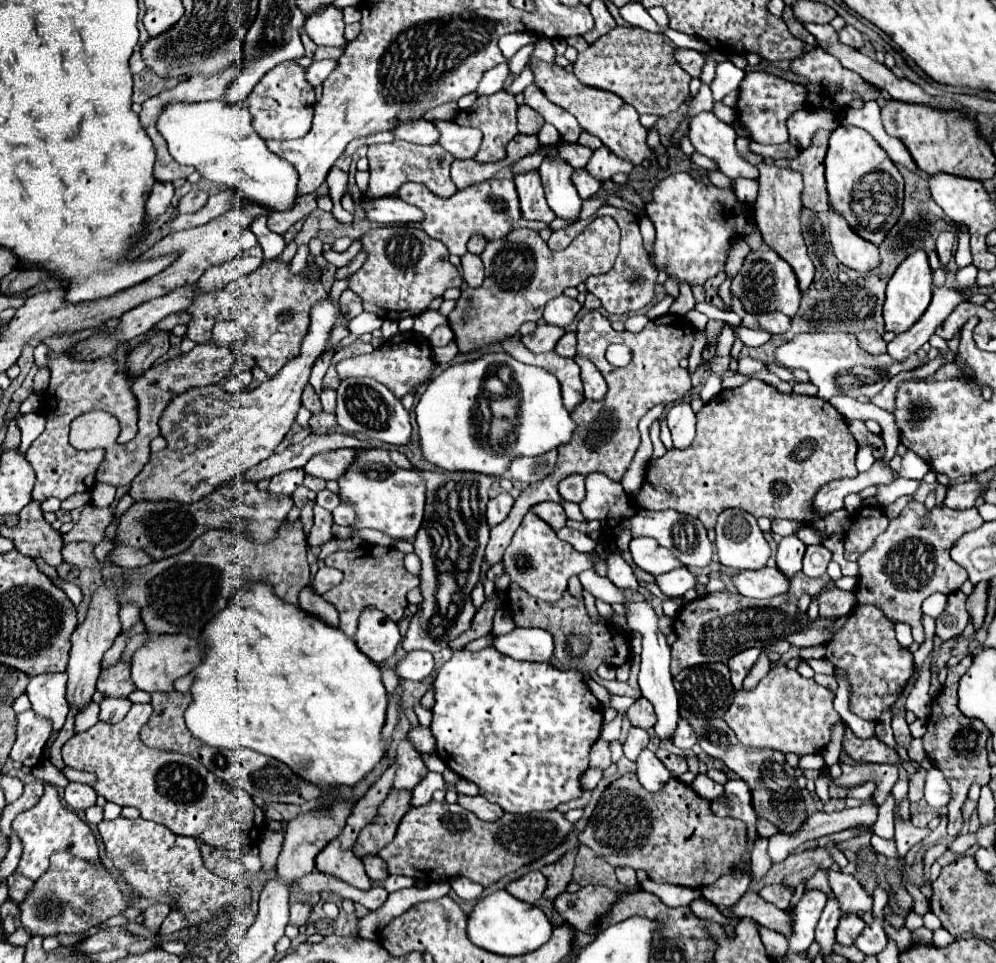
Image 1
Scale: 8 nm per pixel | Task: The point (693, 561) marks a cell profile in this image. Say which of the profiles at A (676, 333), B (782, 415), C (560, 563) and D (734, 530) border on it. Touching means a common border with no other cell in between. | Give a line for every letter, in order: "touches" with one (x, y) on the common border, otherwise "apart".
A: touches (604, 474)
B: touches (675, 510)
C: apart
D: touches (714, 550)

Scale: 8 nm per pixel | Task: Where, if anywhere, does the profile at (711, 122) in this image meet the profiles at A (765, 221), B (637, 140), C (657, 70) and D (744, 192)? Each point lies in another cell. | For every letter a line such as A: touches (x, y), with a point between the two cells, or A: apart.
A: touches (758, 173)
B: apart
C: apart
D: touches (746, 178)

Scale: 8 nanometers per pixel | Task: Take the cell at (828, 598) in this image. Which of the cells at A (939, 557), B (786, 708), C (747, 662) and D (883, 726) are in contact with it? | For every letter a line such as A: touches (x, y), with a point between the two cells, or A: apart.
A: touches (855, 597)
B: apart
C: apart
D: apart

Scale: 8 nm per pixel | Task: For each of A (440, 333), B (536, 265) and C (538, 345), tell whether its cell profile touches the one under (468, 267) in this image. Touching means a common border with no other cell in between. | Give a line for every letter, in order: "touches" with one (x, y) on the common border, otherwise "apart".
A: apart
B: touches (483, 272)
C: apart

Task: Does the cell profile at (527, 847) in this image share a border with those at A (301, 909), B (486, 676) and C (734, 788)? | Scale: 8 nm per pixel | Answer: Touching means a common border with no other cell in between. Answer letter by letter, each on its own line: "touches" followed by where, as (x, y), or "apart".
A: apart
B: touches (530, 812)
C: apart

